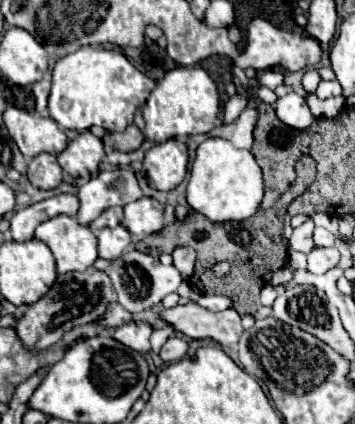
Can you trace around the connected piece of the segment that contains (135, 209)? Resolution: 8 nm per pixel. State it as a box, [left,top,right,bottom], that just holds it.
[124,198,164,240]

